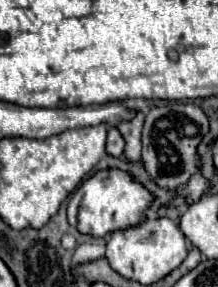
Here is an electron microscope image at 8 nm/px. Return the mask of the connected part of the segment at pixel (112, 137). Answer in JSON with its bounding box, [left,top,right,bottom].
[105,126,125,158]

